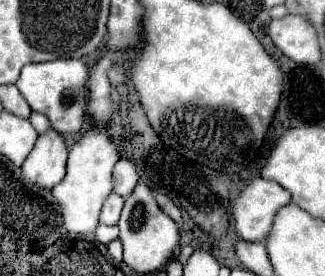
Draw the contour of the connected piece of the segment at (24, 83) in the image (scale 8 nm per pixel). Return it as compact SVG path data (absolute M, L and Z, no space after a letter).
M56 59L48 63L28 63L16 87L20 89L22 97L28 101L32 111L44 113L52 127L62 135L74 135L80 131L82 121L86 119L86 81L90 77L88 67L80 59Z

